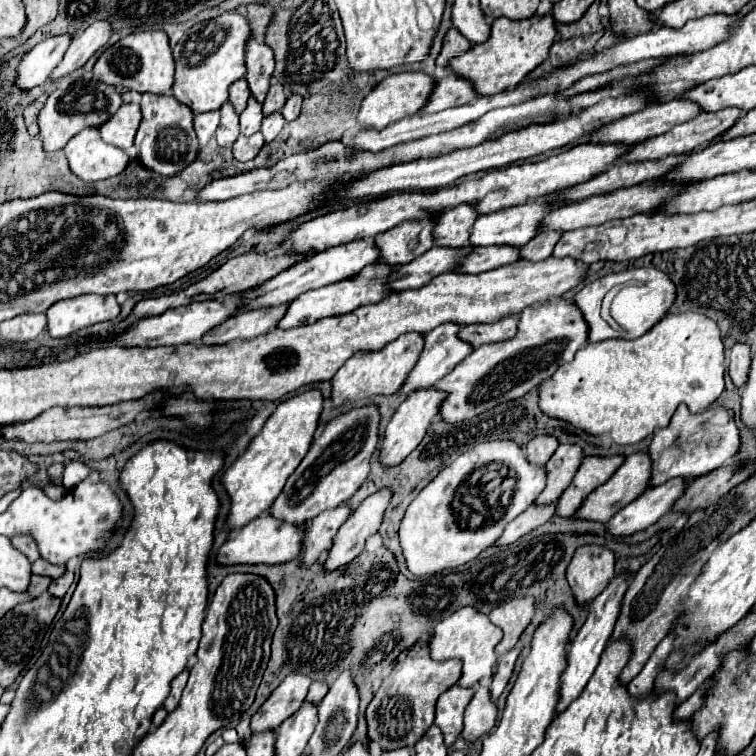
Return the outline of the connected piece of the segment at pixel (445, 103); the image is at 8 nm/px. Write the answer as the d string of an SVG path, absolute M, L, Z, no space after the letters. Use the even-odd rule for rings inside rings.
M448 74L446 78L436 82L436 88L430 96L430 104L426 104L426 108L422 108L422 112L418 114L436 114L446 108L462 106L470 102L474 96L478 94L470 80L464 80L462 76L456 76L456 74Z

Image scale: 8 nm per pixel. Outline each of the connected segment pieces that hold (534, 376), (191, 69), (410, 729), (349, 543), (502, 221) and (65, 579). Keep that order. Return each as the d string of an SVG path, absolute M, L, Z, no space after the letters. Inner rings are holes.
M558 298L538 308L526 308L518 320L518 332L514 338L474 348L436 384L436 390L446 392L446 398L440 404L442 420L448 424L464 422L496 408L498 404L524 396L528 390L542 384L542 380L548 380L560 364L570 362L578 348L588 344L586 332L586 322L578 308L574 308L572 300Z
M224 12L186 30L186 34L174 48L176 82L172 88L172 96L186 104L194 114L220 110L220 106L228 102L230 84L246 76L244 52L250 36L250 24L238 12Z
M418 640L418 644L414 644L414 648L408 650L406 658L398 660L390 676L384 678L382 686L376 690L366 710L370 740L376 740L382 746L382 750L414 746L420 740L420 736L434 724L434 706L438 696L446 692L450 686L454 686L460 676L460 660L436 662L430 658L428 640Z
M376 492L374 496L368 496L358 506L358 510L348 516L348 520L332 538L332 548L328 550L328 556L324 560L324 568L328 572L350 564L362 552L366 538L378 532L388 502L390 492Z
M546 198L528 204L504 208L492 214L480 214L470 232L470 246L524 246L538 232L538 220L554 208Z
M66 570L66 572L64 572L64 576L60 576L58 580L52 580L52 582L50 582L48 592L50 592L52 596L56 596L56 598L62 598L62 596L68 592L68 588L70 588L72 580L74 580L74 572Z

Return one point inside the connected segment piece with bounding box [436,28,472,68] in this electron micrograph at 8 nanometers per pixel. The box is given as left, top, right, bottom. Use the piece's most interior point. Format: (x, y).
(454, 43)

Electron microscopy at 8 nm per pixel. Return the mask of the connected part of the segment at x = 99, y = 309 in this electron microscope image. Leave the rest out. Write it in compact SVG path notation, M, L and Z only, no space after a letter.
M82 294L78 298L62 300L48 308L48 334L52 338L66 338L76 330L90 328L98 322L114 320L120 314L116 296Z

